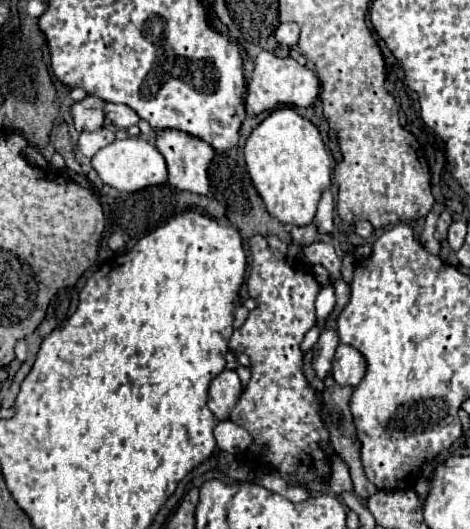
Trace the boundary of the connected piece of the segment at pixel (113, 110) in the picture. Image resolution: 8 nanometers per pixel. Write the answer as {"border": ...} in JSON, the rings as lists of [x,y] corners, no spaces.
{"border":[[[106,104],[104,110],[106,110],[106,116],[122,130],[140,122],[140,116],[126,104]]]}

